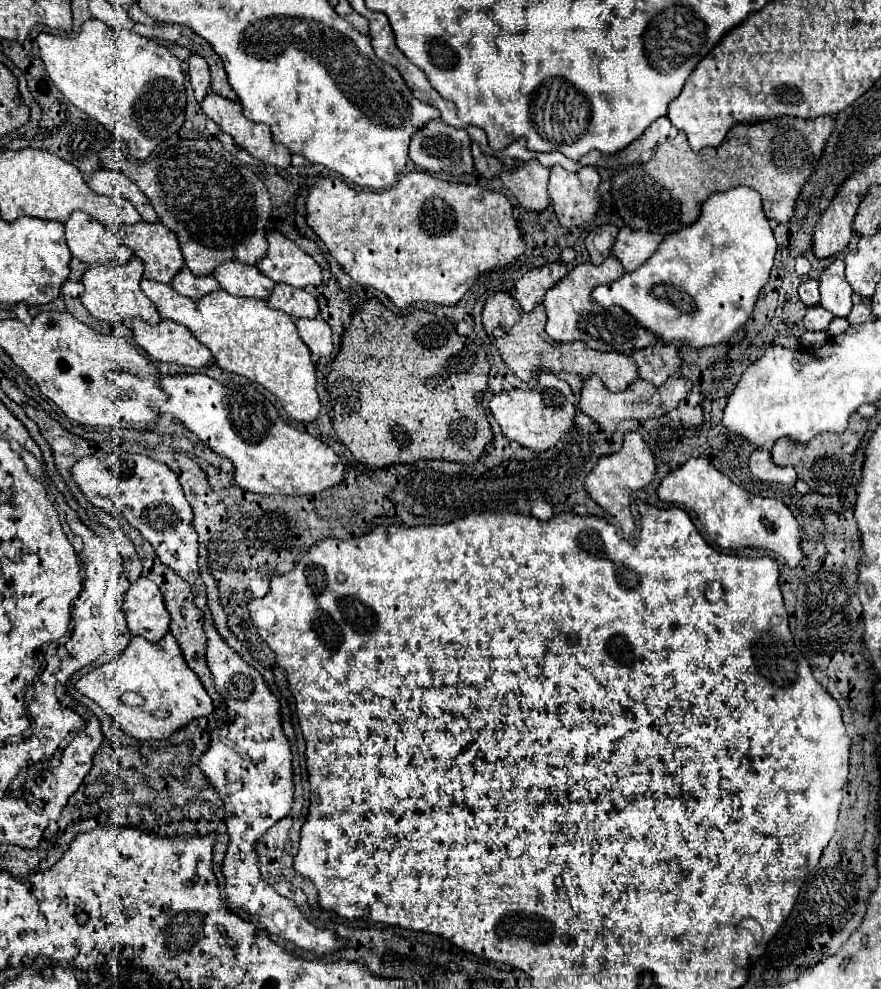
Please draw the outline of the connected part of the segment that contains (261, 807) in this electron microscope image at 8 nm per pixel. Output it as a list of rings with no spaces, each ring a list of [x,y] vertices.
[[[196,585],[194,603],[204,613],[204,631],[206,631],[206,663],[214,677],[214,687],[226,703],[226,735],[212,735],[208,749],[200,757],[200,769],[206,779],[212,783],[216,793],[226,805],[224,823],[228,827],[228,849],[222,863],[222,873],[226,877],[226,901],[234,913],[252,911],[262,927],[282,937],[296,947],[314,953],[324,959],[344,949],[348,943],[336,937],[330,929],[314,927],[304,919],[294,901],[282,897],[268,885],[260,875],[260,863],[256,845],[262,835],[282,817],[286,817],[294,803],[294,785],[292,785],[292,753],[290,743],[282,733],[280,725],[280,703],[266,687],[262,675],[248,663],[244,663],[218,635],[212,615],[206,605],[206,593]]]

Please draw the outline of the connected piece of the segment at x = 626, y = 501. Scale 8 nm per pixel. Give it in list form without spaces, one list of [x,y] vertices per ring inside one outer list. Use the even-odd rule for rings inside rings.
[[[626,433],[622,449],[612,455],[600,457],[590,475],[584,479],[584,489],[590,499],[596,501],[606,513],[610,513],[620,523],[624,537],[630,537],[634,531],[634,519],[630,513],[630,493],[646,487],[654,479],[654,469],[656,461],[648,443],[644,443],[638,433]]]

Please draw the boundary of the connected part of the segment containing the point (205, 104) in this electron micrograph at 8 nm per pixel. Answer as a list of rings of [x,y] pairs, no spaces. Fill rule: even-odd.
[[[208,91],[208,95],[204,97],[204,101],[200,103],[202,111],[206,113],[208,119],[216,121],[220,125],[220,129],[228,135],[234,137],[234,141],[246,149],[252,157],[264,161],[264,163],[270,163],[270,165],[276,165],[276,167],[288,167],[290,165],[290,151],[282,145],[282,143],[274,143],[272,139],[272,133],[266,125],[258,125],[258,123],[252,123],[250,119],[244,117],[242,113],[242,105],[238,101],[230,101],[230,99],[222,99],[220,95],[216,95],[214,91]]]

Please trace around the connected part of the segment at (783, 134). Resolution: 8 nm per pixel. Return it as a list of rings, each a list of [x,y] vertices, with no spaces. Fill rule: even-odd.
[[[774,117],[768,121],[738,123],[736,131],[730,131],[722,145],[702,149],[694,153],[686,141],[686,135],[678,131],[664,147],[658,147],[652,159],[640,165],[618,171],[612,179],[612,197],[624,225],[632,229],[648,229],[652,233],[672,233],[680,225],[688,225],[698,219],[702,203],[716,191],[748,185],[762,195],[764,213],[768,219],[786,223],[802,189],[802,183],[814,171],[814,163],[822,155],[822,147],[832,133],[832,119],[800,119],[800,117]]]

